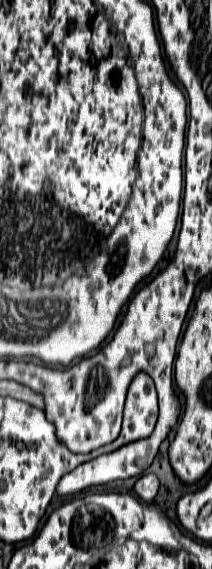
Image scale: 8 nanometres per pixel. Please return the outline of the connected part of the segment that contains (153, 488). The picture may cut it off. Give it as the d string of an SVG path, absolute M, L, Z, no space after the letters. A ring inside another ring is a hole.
M145 474L145 476L141 476L139 480L137 480L137 484L135 484L135 492L141 496L141 500L145 500L145 502L149 502L149 500L153 500L155 496L157 496L157 492L159 492L159 478L155 476L155 474Z

